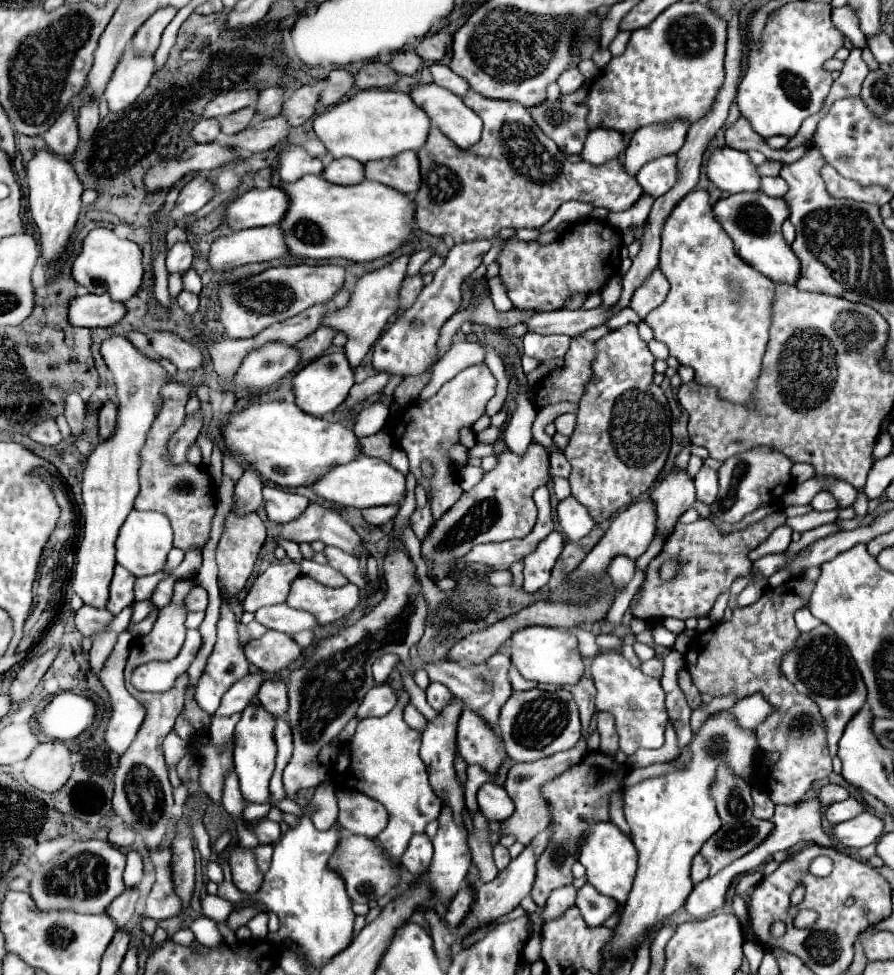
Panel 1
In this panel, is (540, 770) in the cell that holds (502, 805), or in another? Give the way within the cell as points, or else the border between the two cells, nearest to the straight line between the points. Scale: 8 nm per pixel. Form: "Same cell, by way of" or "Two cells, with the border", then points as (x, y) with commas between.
Two cells, with the border (501, 823), (513, 817), (515, 810), (515, 804), (510, 796), (508, 796), (505, 788)

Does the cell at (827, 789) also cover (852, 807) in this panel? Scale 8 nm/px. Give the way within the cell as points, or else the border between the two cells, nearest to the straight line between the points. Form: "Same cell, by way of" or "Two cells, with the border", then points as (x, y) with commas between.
Two cells, with the border (822, 808), (828, 807), (830, 806), (830, 804), (833, 804), (834, 802), (841, 802), (842, 800), (851, 797)

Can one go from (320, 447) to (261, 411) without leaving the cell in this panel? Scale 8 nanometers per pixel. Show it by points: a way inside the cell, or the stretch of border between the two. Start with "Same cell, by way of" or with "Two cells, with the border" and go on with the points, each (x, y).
Same cell, by way of (291, 427)

